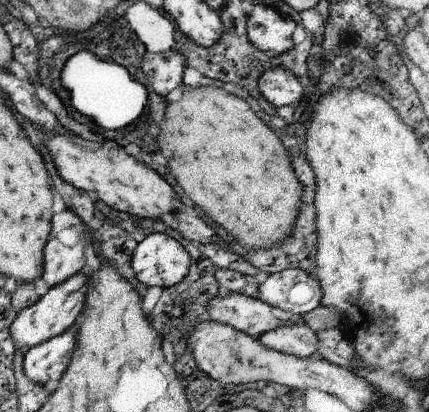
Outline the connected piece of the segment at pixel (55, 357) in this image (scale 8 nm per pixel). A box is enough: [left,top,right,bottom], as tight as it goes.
[22,327,74,393]

